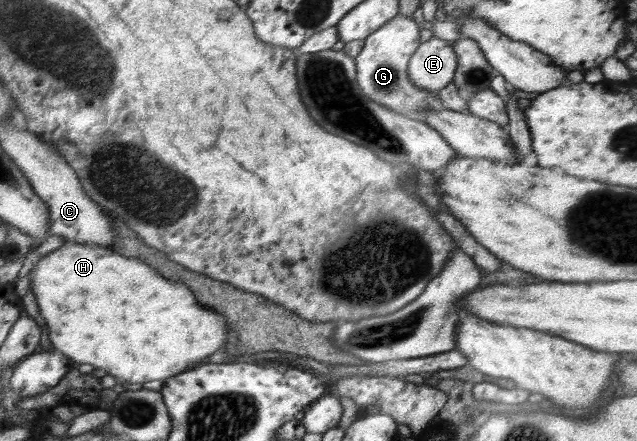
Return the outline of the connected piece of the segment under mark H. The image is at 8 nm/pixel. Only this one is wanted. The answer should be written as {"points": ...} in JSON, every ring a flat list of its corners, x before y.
{"points":[[66,242,53,252,47,253,45,258,41,258,30,271,29,277,32,281,35,302,39,304,41,316,45,318,45,322,49,326,49,340,53,342,54,350,67,354,69,358,73,358,81,364,93,364,97,368,103,368,103,370,107,370,107,374,111,374,111,376,115,376,117,380,123,380,123,382,143,384,144,382,151,382,151,380,165,381,167,378,191,368,191,366,195,367,198,363,201,364,208,356,217,352,219,348,227,346,231,341,227,340,228,330,225,317,218,310,199,304,189,287,173,280,167,280,167,278,159,276,155,270,151,270,149,265,141,259,117,254,111,248]]}

